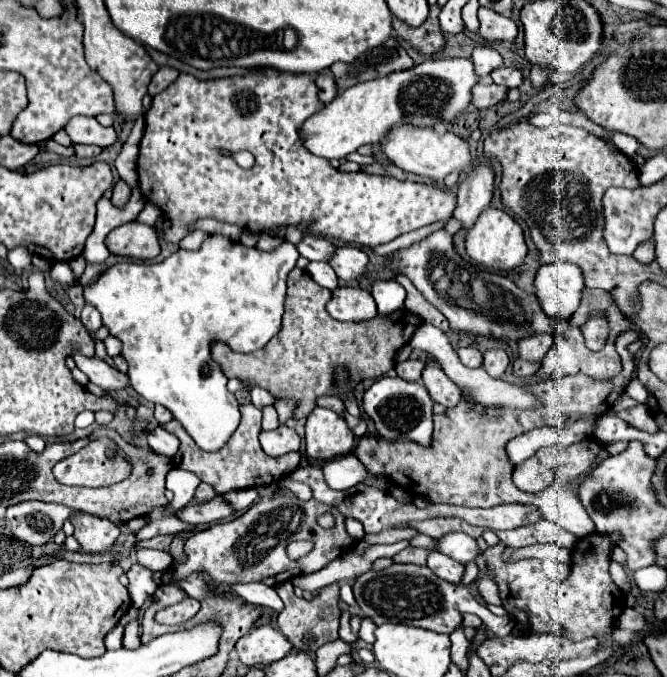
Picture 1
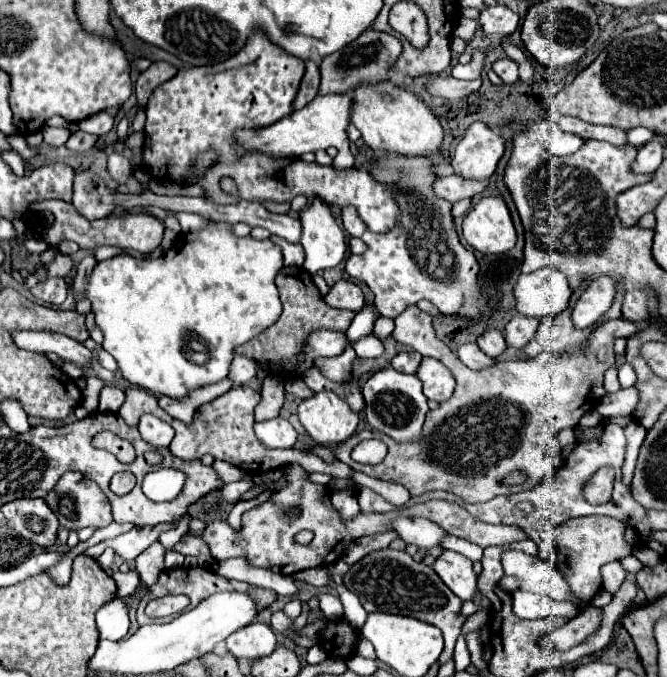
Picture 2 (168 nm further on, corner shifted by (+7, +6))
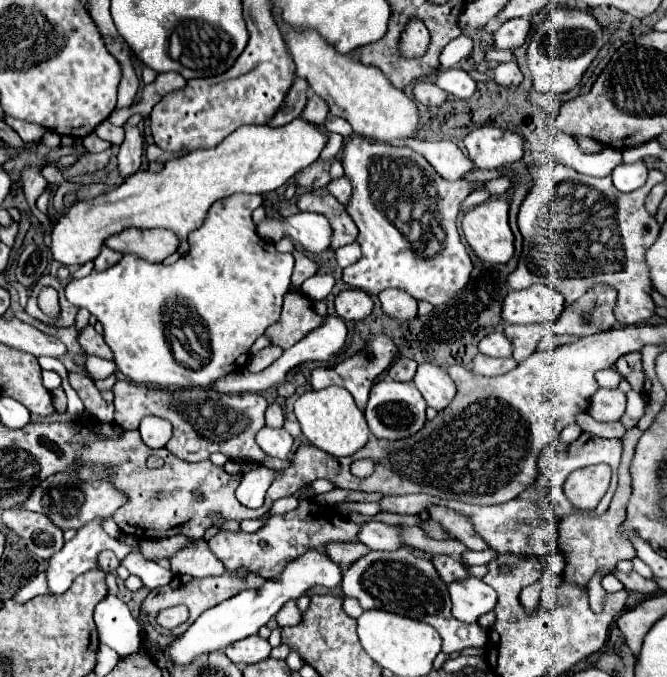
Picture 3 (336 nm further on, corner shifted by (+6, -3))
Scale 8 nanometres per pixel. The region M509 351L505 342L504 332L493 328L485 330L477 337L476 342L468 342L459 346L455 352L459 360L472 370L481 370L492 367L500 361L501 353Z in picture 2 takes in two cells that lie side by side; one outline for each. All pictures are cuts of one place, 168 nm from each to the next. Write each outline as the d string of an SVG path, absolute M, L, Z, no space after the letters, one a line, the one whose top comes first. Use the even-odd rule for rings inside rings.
M495 328L482 332L482 335L477 337L476 343L481 348L481 351L489 355L489 357L501 359L503 357L501 353L505 350L509 351L509 346L505 342L504 332Z
M468 342L459 346L459 350L455 352L459 360L472 370L481 370L492 367L493 364L500 361L498 358L489 357L481 351L476 342Z

